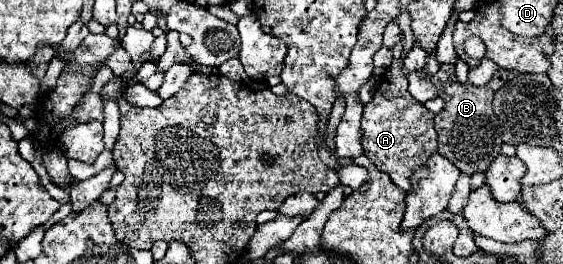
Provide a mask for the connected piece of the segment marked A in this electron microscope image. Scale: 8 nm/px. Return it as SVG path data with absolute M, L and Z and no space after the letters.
M403 38L396 43L392 51L393 65L381 75L373 99L365 105L361 119L361 143L363 153L371 159L371 163L379 171L387 173L397 187L409 191L411 173L425 165L429 155L437 151L437 133L433 129L435 115L407 91L407 73L400 61L403 43Z

